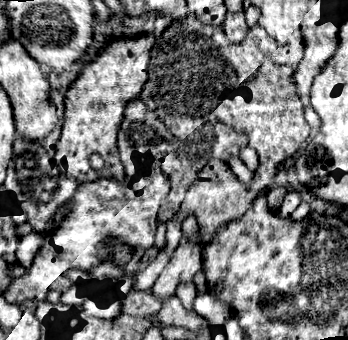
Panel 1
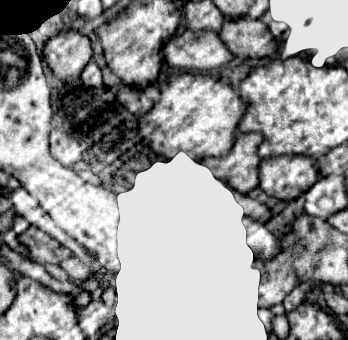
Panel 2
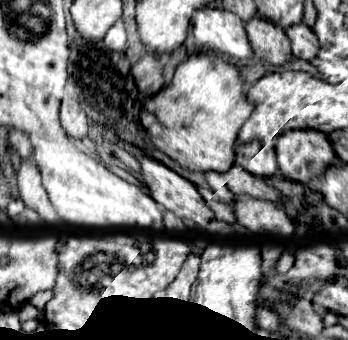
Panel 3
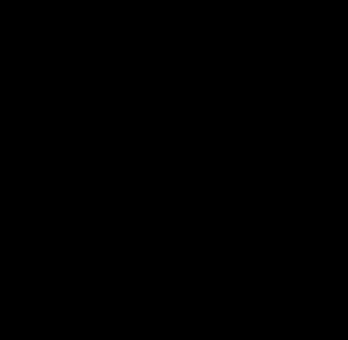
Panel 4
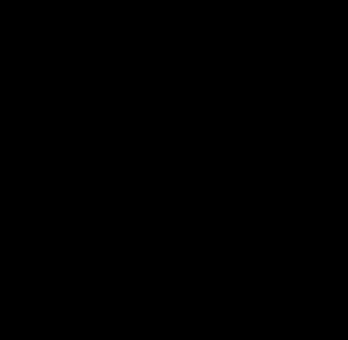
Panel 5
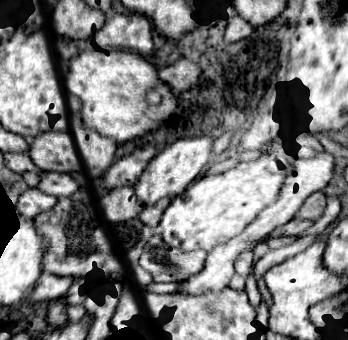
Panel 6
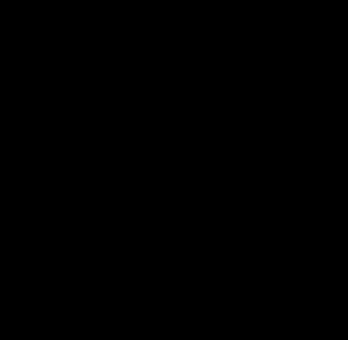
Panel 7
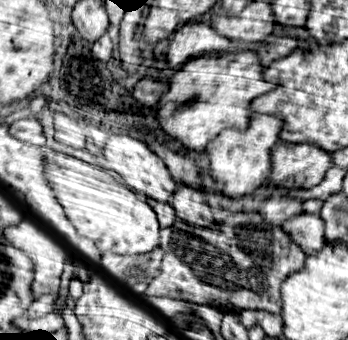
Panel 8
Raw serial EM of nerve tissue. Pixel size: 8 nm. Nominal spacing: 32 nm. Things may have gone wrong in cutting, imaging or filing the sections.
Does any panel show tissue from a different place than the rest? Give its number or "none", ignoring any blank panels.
1

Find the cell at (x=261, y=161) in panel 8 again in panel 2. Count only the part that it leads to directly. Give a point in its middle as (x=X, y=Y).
(x=240, y=170)

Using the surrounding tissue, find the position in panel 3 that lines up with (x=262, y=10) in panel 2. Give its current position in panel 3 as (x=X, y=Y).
(x=290, y=25)

